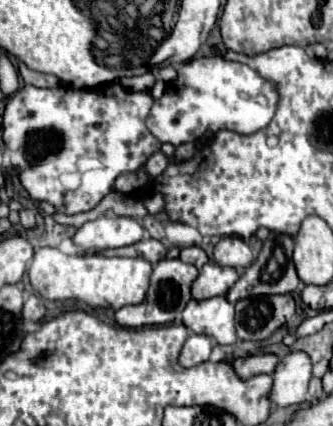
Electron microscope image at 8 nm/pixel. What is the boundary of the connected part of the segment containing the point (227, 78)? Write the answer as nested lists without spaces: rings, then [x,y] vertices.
[[[203,56],[181,64],[177,72],[179,78],[167,84],[165,94],[155,100],[147,118],[149,132],[161,142],[179,146],[201,138],[207,130],[253,134],[265,128],[275,114],[279,100],[275,86],[247,64],[229,62],[223,56]]]

